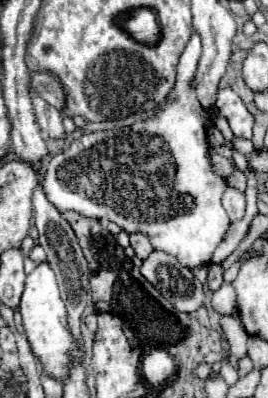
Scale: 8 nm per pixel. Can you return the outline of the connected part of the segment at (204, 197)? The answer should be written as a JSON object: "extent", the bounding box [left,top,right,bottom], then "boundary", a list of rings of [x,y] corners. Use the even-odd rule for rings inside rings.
{"extent":[43,33,229,269],"boundary":[[[193,33],[177,65],[177,83],[175,83],[175,101],[165,101],[161,111],[147,121],[133,123],[129,127],[85,133],[71,143],[67,151],[51,157],[45,167],[43,189],[47,199],[59,211],[75,211],[93,219],[109,219],[117,223],[127,233],[143,233],[149,237],[151,245],[157,251],[165,251],[179,259],[185,267],[193,269],[207,265],[213,257],[213,251],[223,241],[225,231],[229,229],[229,217],[221,205],[221,195],[227,187],[227,181],[217,175],[211,167],[207,151],[205,125],[201,121],[201,103],[195,97],[191,87],[195,69],[199,61],[199,35]]]}

